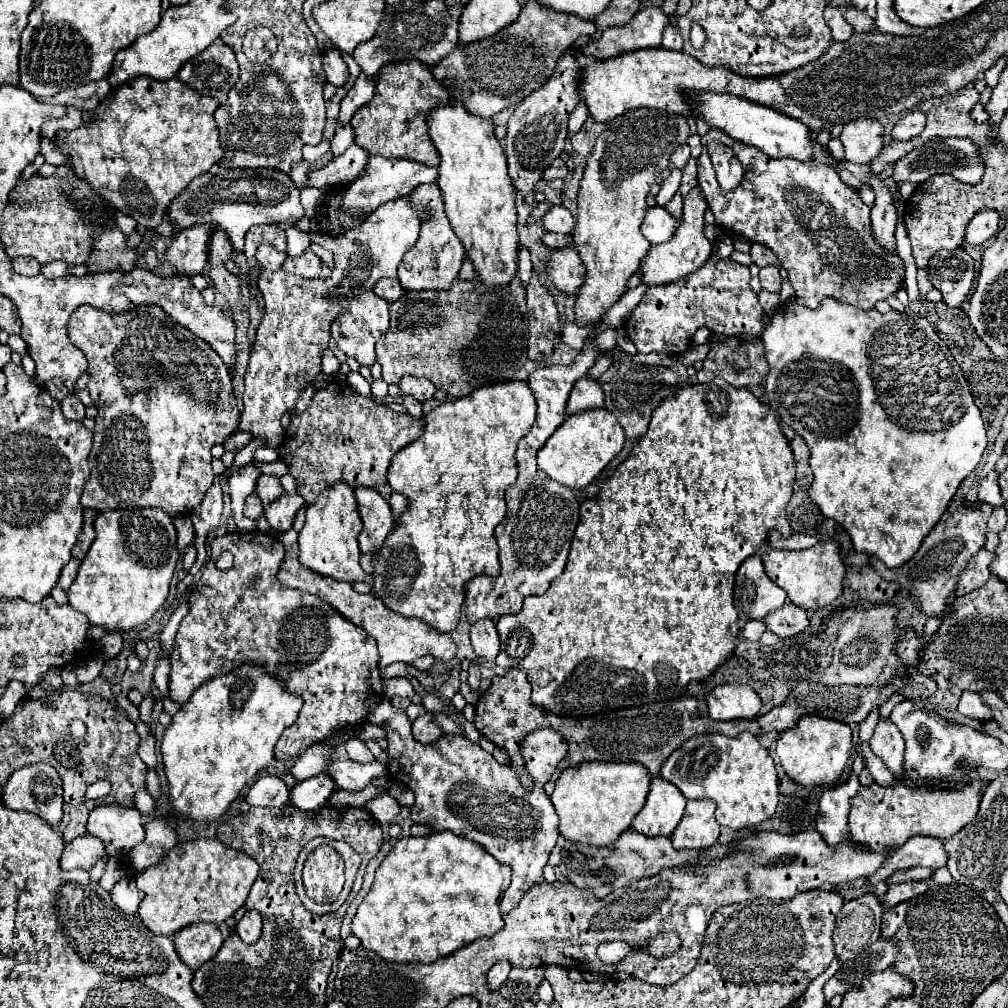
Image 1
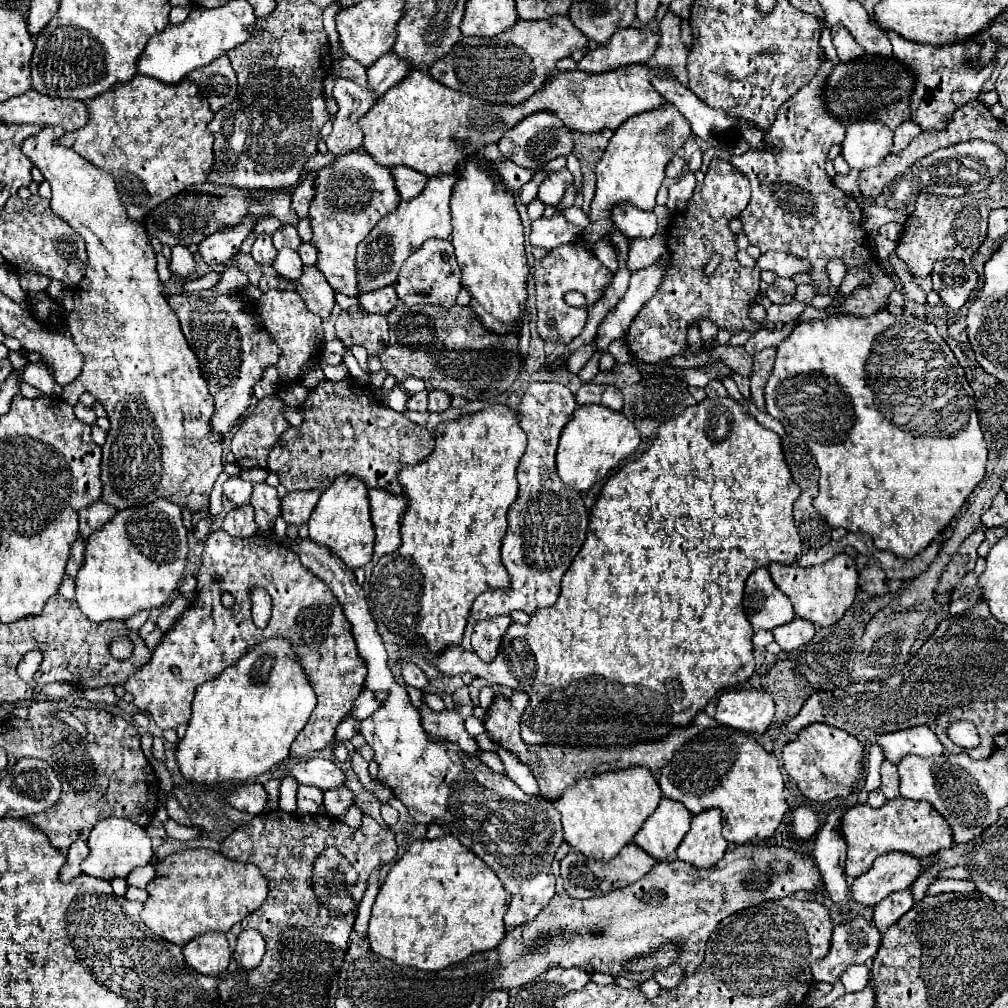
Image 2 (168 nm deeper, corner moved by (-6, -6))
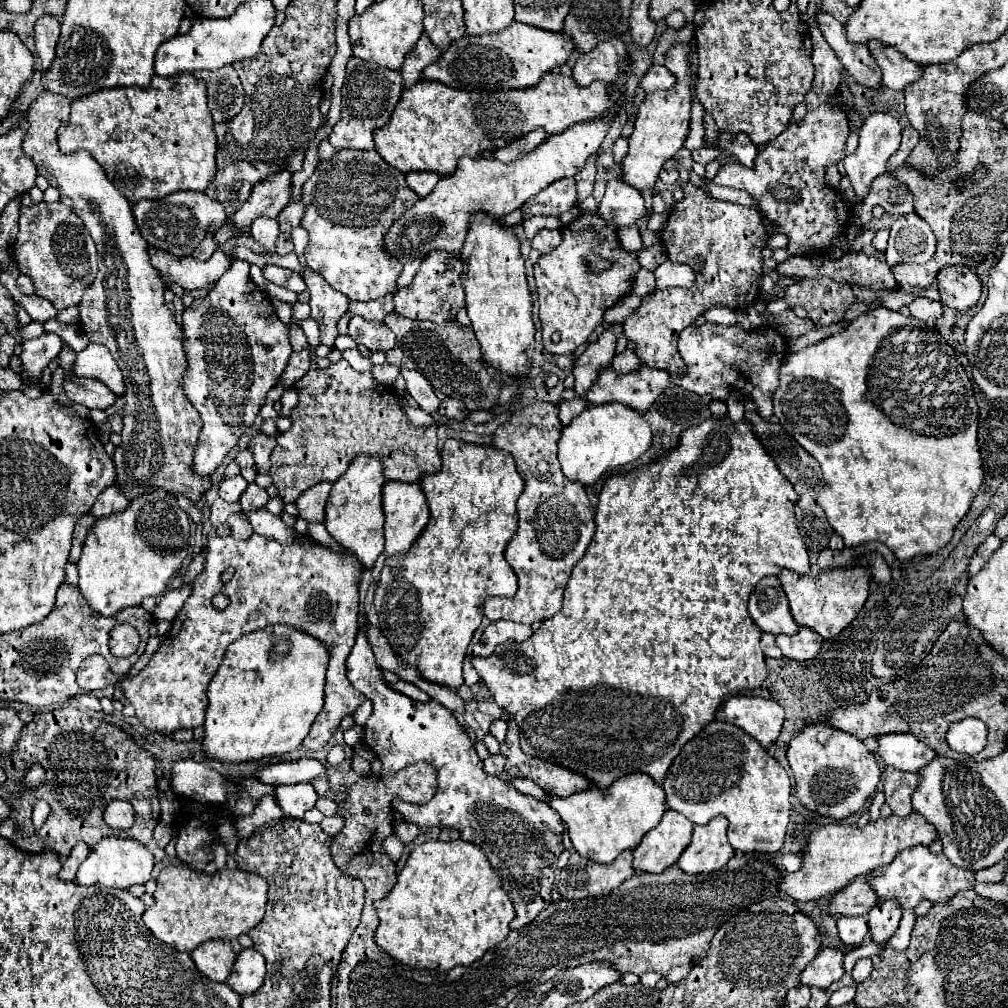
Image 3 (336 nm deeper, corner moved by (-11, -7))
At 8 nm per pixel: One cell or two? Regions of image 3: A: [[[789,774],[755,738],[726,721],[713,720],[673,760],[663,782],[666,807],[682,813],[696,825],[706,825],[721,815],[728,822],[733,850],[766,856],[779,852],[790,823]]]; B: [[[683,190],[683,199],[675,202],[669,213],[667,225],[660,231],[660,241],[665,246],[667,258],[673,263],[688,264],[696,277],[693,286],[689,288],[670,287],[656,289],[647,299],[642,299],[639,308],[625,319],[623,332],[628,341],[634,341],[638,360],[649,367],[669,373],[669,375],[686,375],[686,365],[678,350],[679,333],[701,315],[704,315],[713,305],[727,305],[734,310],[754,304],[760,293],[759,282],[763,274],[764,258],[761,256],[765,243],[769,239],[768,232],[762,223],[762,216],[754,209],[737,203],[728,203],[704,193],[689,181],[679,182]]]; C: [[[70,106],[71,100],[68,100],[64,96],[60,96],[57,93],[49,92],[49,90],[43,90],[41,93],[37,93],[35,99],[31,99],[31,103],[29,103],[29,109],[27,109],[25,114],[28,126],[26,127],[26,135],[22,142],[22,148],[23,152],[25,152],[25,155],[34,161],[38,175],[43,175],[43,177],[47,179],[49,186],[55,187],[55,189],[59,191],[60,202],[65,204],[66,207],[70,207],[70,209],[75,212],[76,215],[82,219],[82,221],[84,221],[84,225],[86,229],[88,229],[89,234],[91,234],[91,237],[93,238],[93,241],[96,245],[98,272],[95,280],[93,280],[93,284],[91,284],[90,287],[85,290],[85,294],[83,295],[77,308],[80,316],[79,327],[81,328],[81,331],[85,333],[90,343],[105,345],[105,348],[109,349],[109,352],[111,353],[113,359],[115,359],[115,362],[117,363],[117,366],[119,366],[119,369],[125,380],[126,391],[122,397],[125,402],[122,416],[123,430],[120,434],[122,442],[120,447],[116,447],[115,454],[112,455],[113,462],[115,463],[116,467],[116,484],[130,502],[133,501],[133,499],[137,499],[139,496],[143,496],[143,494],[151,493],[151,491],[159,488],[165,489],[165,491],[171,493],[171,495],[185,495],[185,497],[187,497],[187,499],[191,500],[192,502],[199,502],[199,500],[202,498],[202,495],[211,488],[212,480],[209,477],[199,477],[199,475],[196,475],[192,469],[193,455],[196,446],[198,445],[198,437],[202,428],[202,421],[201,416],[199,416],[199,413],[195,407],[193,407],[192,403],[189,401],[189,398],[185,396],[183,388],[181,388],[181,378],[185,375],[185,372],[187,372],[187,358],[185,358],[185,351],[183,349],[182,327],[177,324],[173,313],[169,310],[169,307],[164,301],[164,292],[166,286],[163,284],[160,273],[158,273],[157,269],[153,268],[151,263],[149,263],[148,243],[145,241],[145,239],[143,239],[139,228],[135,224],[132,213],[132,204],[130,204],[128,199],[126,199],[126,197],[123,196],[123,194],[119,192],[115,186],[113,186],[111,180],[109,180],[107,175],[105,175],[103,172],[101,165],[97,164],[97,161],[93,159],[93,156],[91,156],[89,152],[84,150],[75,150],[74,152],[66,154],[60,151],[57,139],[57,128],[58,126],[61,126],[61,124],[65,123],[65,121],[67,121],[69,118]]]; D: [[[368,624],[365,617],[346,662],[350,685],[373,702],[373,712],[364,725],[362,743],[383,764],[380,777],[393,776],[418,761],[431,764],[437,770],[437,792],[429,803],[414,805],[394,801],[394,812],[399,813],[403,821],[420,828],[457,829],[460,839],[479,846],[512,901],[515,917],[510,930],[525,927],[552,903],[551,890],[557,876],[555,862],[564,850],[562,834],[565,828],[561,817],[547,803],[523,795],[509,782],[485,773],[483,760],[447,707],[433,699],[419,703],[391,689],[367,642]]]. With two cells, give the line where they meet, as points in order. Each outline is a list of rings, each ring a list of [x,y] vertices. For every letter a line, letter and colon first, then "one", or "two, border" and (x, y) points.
A: one
B: one
C: one
D: one

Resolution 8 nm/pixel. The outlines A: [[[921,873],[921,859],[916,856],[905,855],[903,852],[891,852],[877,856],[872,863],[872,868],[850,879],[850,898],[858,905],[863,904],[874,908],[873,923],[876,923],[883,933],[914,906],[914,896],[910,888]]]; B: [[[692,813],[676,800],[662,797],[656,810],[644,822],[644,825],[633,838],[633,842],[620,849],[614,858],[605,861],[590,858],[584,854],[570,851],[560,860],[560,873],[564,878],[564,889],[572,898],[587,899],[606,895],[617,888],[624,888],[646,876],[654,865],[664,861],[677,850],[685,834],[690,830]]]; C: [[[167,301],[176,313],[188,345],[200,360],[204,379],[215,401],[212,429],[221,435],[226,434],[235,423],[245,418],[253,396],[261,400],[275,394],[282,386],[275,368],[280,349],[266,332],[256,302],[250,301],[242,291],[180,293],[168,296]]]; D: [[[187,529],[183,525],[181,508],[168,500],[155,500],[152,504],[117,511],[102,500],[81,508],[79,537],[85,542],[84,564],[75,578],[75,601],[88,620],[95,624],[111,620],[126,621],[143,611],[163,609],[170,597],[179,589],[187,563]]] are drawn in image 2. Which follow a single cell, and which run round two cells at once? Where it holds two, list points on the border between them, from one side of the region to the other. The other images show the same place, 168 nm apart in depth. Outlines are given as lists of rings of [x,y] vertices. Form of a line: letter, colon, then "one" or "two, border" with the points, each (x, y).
A: two, border (909, 889), (893, 891), (872, 906)
B: two, border (633, 842), (637, 843), (658, 861)
C: two, border (274, 366), (268, 366), (262, 372), (262, 375), (252, 389), (253, 395)
D: two, border (116, 510), (114, 515), (87, 540), (87, 543)

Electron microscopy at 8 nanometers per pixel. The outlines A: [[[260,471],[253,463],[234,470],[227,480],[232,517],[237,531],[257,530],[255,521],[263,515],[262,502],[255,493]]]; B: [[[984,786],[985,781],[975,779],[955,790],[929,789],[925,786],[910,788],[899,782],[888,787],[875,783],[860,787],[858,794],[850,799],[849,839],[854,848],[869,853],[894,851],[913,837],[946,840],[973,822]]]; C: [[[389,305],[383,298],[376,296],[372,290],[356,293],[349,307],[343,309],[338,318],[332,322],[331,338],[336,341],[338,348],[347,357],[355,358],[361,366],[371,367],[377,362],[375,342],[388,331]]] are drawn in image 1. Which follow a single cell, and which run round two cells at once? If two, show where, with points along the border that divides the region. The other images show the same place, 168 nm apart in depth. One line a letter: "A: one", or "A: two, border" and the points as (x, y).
A: two, border (254, 493), (245, 500), (242, 510), (246, 517), (254, 521)
B: one
C: one

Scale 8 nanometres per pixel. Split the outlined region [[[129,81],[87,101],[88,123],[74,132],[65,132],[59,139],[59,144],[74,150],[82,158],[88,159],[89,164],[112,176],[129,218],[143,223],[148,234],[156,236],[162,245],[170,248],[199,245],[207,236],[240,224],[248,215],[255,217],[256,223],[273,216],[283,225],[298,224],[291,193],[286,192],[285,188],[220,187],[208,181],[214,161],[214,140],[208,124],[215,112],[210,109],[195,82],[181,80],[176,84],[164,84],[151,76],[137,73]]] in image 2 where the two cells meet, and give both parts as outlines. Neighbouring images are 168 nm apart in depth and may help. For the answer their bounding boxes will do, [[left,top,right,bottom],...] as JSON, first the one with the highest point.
[[59,73,215,223],[143,181,299,246]]

